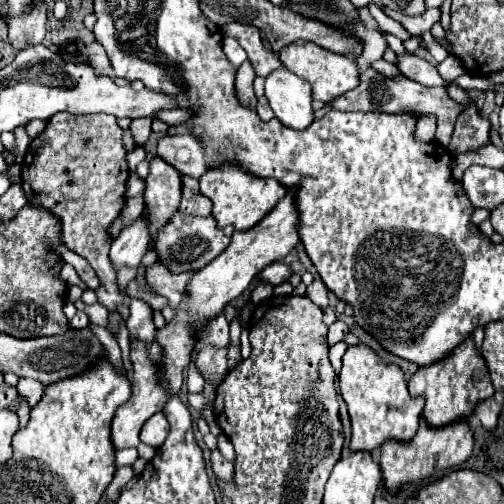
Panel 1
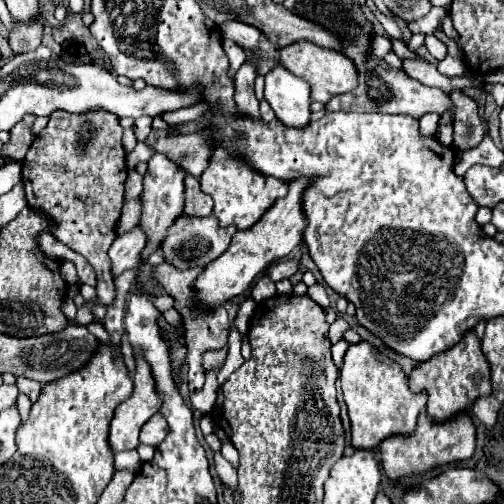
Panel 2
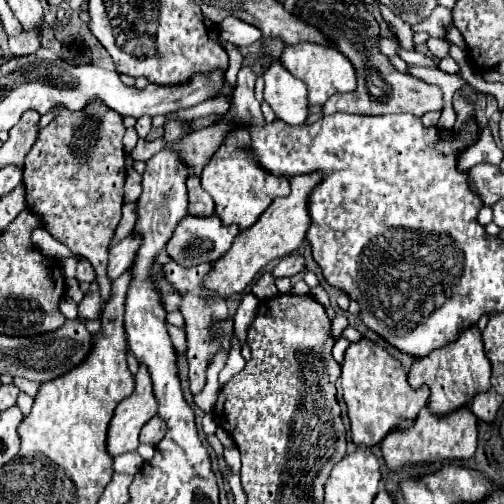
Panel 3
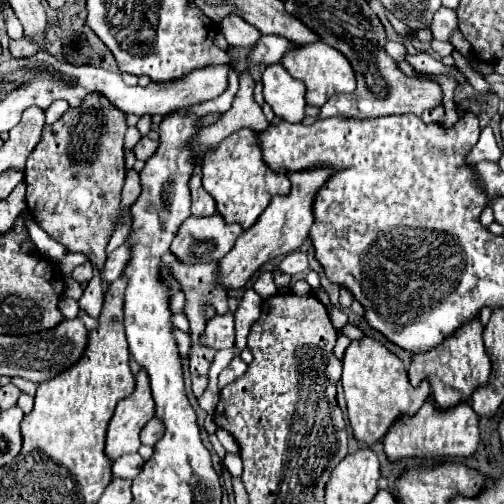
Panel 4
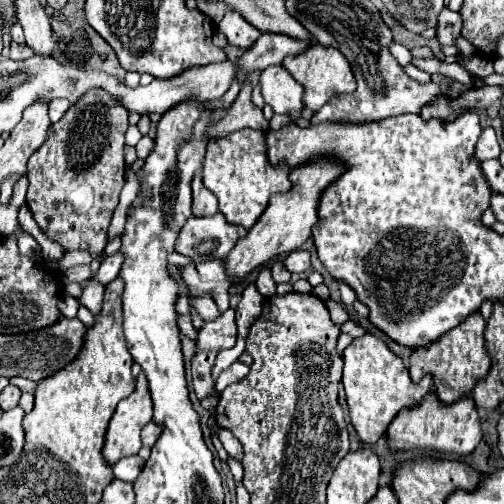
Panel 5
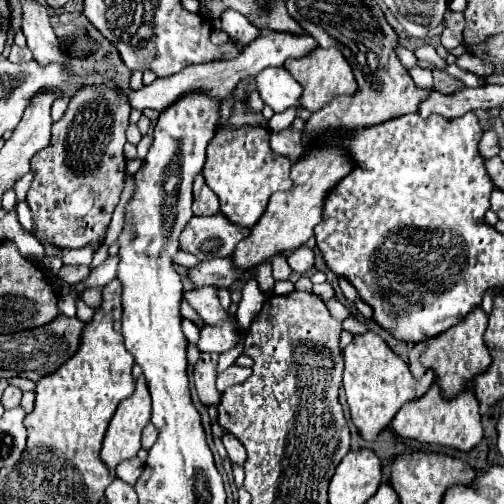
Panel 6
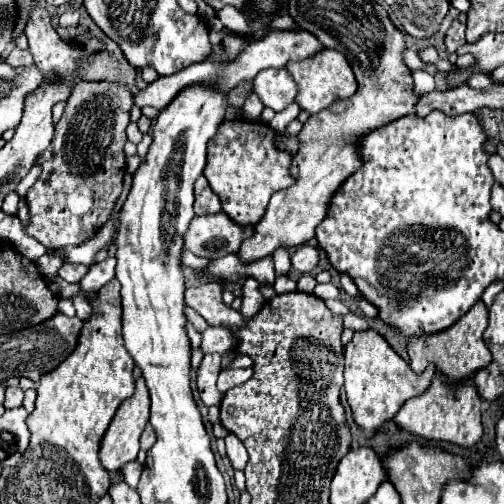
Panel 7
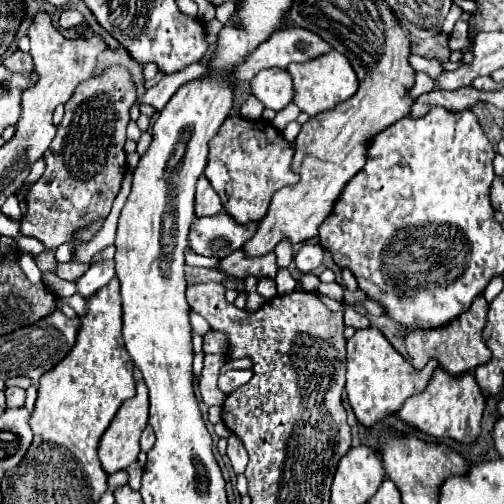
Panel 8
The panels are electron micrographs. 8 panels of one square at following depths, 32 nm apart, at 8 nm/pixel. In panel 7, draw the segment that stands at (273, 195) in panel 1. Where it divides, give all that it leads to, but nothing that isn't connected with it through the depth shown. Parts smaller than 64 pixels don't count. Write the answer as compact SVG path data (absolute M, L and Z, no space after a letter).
M224 122L208 142L208 162L204 176L222 202L222 212L240 226L254 226L266 212L274 192L292 186L292 156L274 148L274 130L266 122Z

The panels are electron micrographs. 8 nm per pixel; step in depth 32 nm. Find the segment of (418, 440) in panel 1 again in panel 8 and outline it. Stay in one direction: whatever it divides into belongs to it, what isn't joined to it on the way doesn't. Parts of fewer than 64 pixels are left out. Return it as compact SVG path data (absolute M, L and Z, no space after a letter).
M436 368L428 388L404 402L398 412L398 418L410 428L434 436L434 438L452 438L462 444L472 444L480 436L480 420L484 410L484 396L472 374L450 376L446 370Z

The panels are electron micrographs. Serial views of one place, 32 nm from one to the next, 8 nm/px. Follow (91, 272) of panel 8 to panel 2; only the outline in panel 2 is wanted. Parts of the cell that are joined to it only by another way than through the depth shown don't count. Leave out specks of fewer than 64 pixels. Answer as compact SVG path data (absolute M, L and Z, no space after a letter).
M136 224L132 230L124 232L112 242L110 248L110 262L112 262L112 272L118 276L120 272L128 268L138 268L140 266L140 252L144 250L144 232L140 232L140 226Z

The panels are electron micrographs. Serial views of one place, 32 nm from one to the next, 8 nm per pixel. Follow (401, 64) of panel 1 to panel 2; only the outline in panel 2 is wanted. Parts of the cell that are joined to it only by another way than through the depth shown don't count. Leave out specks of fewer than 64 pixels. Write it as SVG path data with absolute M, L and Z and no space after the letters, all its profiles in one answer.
M410 58L410 60L402 60L402 70L410 76L416 78L418 82L426 84L426 86L438 86L442 88L446 94L450 94L450 90L454 88L480 88L484 84L482 78L470 78L470 76L458 76L458 78L448 78L442 76L434 64L420 60L420 58Z

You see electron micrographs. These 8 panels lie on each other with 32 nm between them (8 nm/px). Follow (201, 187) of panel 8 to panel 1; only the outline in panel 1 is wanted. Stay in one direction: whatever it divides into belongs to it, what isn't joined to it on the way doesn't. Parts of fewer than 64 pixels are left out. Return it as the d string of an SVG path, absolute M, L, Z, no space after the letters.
M182 176L182 200L178 210L192 216L210 216L212 212L212 202L198 192L198 180L192 176Z

